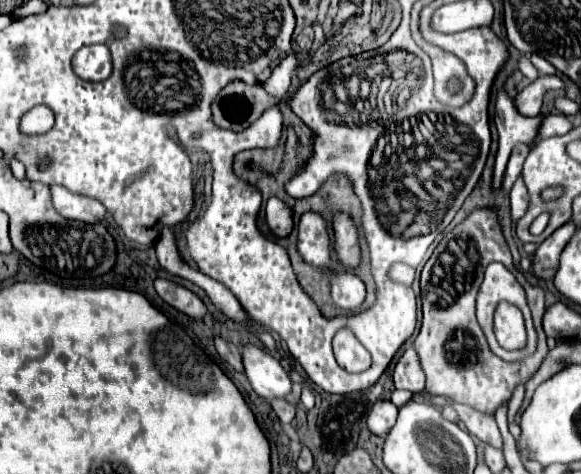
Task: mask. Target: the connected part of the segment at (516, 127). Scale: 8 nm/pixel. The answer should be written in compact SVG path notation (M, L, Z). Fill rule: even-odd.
M502 88L498 90L496 96L496 106L494 106L494 124L498 130L498 152L496 152L496 162L494 162L494 174L492 174L492 190L500 188L502 176L506 172L506 162L510 158L512 148L518 142L530 144L538 136L538 128L544 114L527 118L522 116L514 102L510 100L508 92Z

